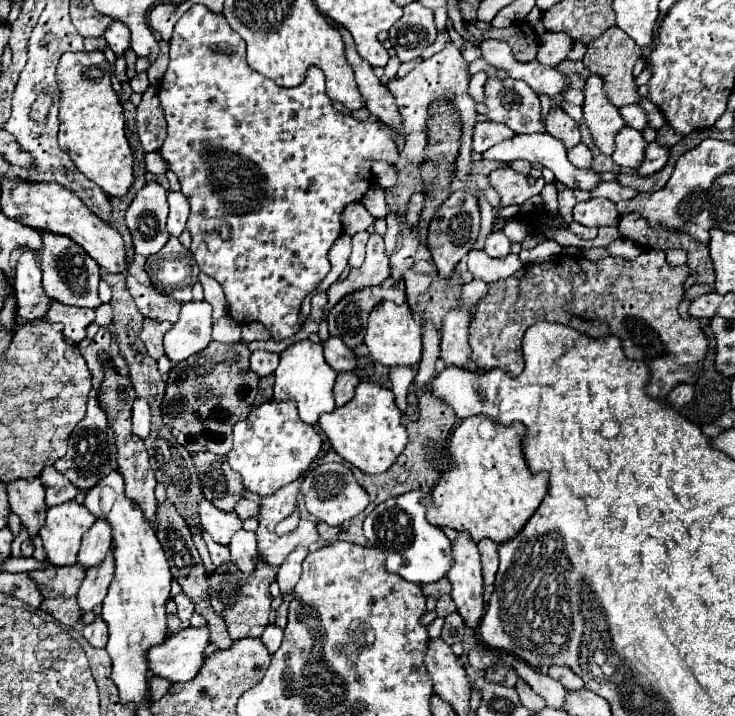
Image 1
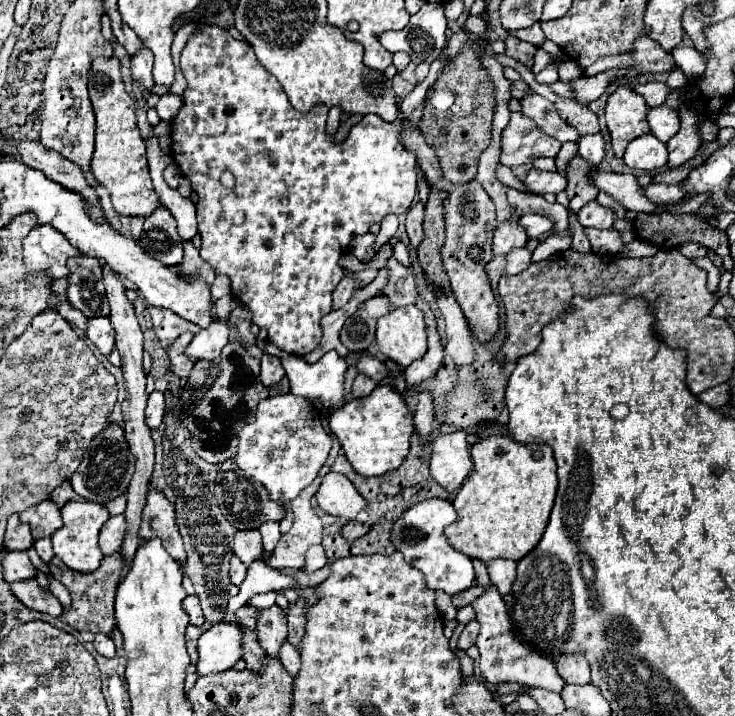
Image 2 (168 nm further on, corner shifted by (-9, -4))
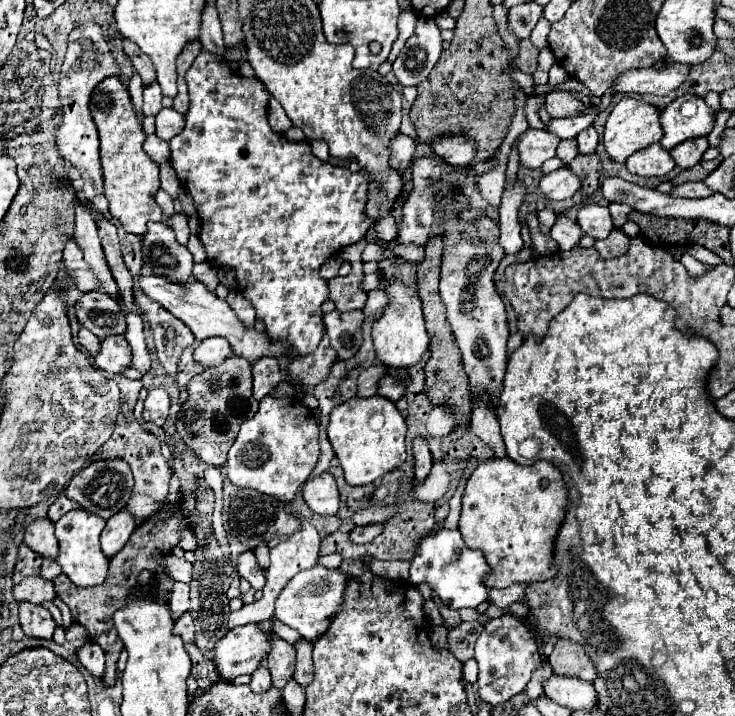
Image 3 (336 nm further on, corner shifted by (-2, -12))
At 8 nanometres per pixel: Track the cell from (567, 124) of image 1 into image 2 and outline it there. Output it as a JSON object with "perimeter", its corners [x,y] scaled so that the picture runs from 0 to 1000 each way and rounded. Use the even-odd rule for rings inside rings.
{"perimeter":[[[758,137],[755,151],[766,162],[766,168],[771,168],[771,173],[788,179],[790,190],[796,190],[799,184],[815,184],[812,162],[796,145],[790,145],[780,137]]]}

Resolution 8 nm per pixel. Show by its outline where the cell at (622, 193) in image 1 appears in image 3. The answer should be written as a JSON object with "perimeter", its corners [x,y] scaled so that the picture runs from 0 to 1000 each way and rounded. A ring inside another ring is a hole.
{"perimeter":[[[955,254],[925,257],[925,260],[917,260],[912,268],[912,274],[920,274],[920,277],[958,277],[966,271],[971,271],[971,268],[963,260],[958,260]]]}

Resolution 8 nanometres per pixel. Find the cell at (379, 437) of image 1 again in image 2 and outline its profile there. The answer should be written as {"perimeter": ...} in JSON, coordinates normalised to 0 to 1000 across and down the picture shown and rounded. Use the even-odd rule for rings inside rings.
{"perimeter":[[[513,539],[502,553],[469,561],[448,581],[448,598],[491,665],[518,665],[543,654],[556,634],[556,612],[565,601],[562,578],[554,573],[548,553],[532,539]]]}

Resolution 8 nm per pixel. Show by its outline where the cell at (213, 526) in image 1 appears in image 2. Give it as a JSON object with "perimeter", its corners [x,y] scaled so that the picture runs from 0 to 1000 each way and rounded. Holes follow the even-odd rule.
{"perimeter":[[[352,740],[322,743],[317,771],[333,791],[339,791],[347,782],[358,782],[358,757]]]}

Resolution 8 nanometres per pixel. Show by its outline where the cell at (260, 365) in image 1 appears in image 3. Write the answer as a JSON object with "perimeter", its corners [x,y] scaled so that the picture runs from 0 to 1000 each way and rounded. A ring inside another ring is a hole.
{"perimeter":[[[362,497],[343,508],[343,525],[346,525],[346,556],[356,559],[386,528],[386,520],[376,508],[376,500],[370,503],[367,497]]]}

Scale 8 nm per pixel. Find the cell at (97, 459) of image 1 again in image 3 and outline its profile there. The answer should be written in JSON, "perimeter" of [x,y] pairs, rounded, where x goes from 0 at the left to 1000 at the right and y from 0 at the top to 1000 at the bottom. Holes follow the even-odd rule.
{"perimeter":[[[158,640],[158,642],[128,642],[122,645],[117,654],[112,654],[93,676],[93,682],[87,684],[87,690],[106,701],[117,715],[125,715],[136,723],[150,723],[155,721],[158,715],[163,715],[166,709],[171,709],[171,701],[177,696],[177,687],[180,687],[180,679],[182,679],[182,670],[180,670],[180,659],[177,659],[177,651]]]}

